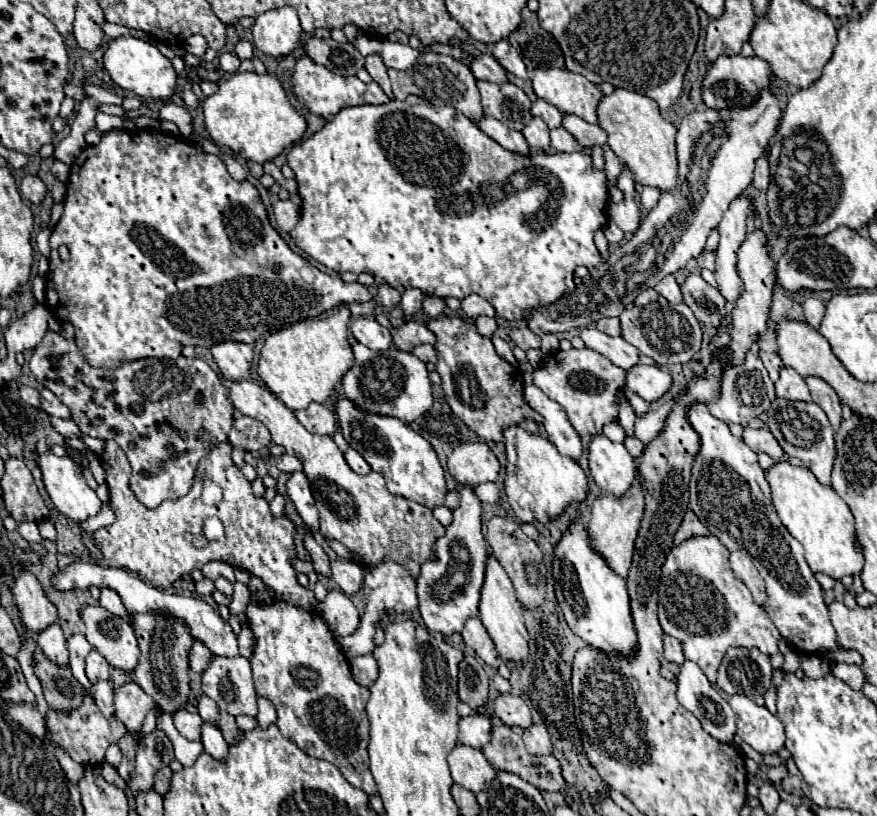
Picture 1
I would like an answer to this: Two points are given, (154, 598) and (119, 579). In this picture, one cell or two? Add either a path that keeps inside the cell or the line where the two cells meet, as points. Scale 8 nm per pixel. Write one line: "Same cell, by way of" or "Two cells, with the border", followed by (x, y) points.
Same cell, by way of (135, 597)

